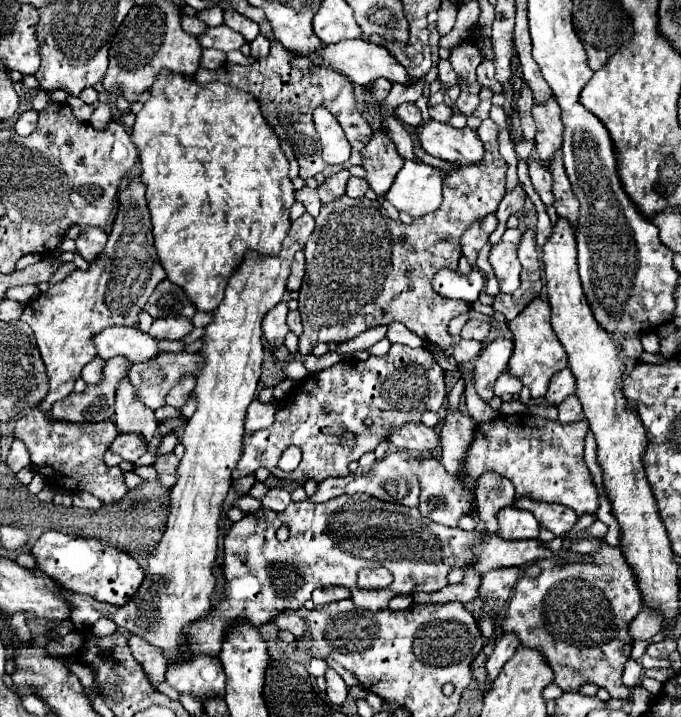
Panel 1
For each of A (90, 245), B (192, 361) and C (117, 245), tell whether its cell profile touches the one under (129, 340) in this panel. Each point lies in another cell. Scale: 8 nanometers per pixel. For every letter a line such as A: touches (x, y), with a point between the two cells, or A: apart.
A: apart
B: touches (146, 362)
C: touches (103, 330)

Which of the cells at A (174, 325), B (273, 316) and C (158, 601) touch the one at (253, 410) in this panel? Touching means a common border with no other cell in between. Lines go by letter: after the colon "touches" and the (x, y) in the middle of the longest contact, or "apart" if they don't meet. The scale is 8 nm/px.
A: apart
B: apart
C: touches (245, 415)

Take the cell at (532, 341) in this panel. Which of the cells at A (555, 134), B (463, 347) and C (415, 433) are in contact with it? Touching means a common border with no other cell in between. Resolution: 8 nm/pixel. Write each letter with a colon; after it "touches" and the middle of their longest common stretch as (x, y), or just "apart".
A: apart
B: apart
C: apart

